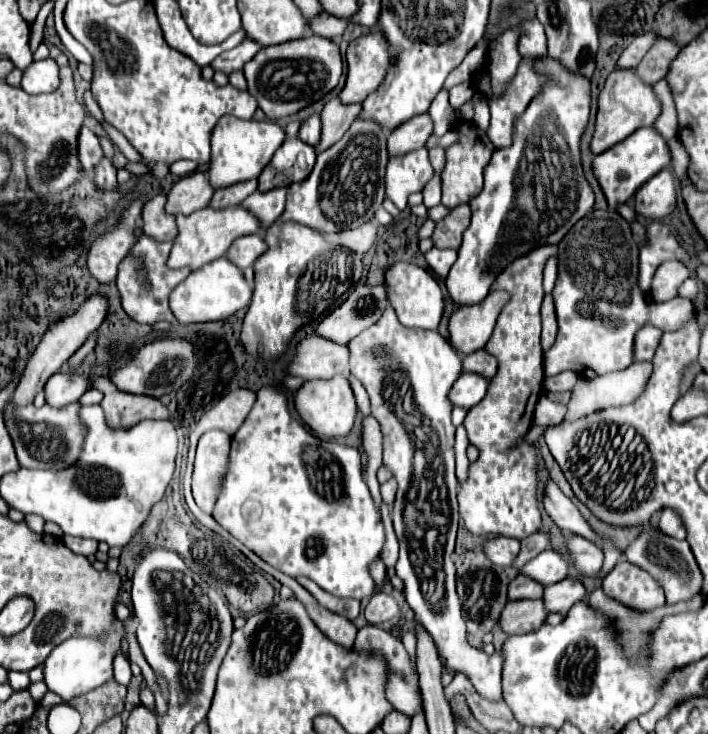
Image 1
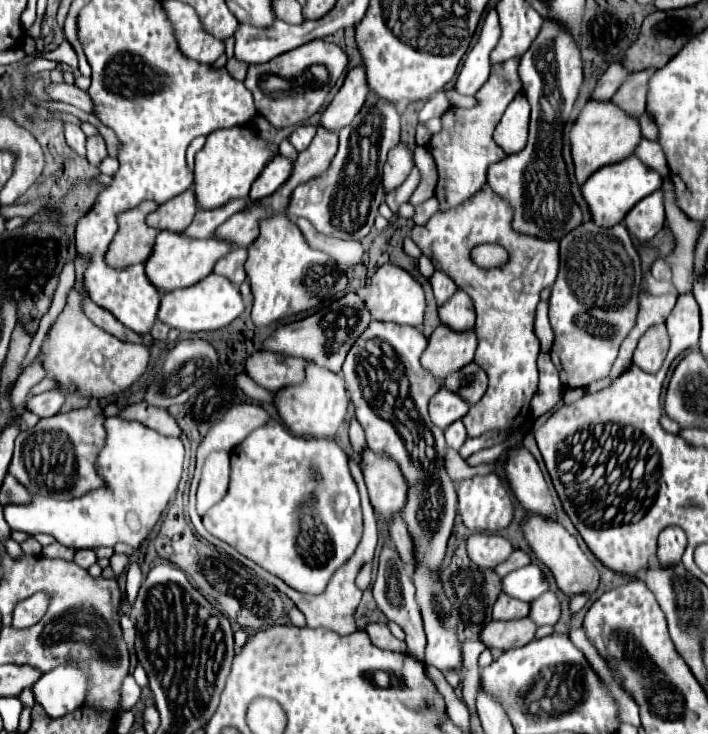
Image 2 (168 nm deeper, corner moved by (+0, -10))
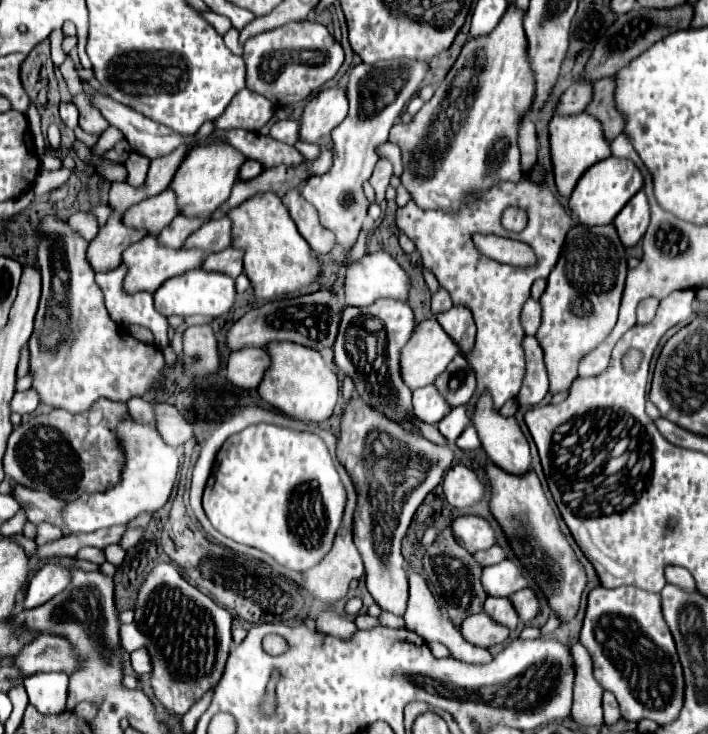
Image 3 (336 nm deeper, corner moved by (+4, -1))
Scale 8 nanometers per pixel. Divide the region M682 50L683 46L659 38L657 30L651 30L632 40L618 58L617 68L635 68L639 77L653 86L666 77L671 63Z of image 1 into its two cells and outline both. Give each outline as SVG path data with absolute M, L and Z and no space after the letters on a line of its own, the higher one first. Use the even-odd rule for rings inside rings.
M651 30L633 39L632 43L624 49L624 52L622 52L621 56L618 58L617 68L636 68L658 38L657 30Z
M658 38L651 49L648 50L642 61L635 68L644 82L648 85L655 85L666 77L671 63L683 50L683 46L678 45L670 39Z

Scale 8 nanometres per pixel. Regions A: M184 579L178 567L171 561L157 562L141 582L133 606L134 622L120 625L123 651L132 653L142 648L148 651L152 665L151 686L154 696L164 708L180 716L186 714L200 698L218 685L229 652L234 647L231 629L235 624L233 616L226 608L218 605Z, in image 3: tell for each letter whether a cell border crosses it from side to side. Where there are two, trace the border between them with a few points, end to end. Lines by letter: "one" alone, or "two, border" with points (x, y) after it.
A: one

